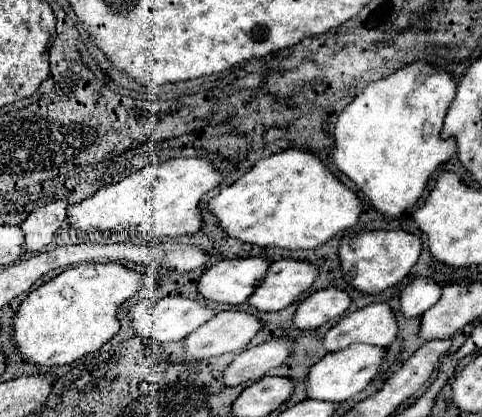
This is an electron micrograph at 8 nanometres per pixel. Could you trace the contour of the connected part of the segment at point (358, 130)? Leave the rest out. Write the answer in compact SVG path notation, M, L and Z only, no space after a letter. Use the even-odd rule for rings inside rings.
M414 61L384 79L372 81L340 113L334 129L334 163L382 215L400 217L412 207L430 175L456 153L456 141L440 137L456 87L450 71Z

